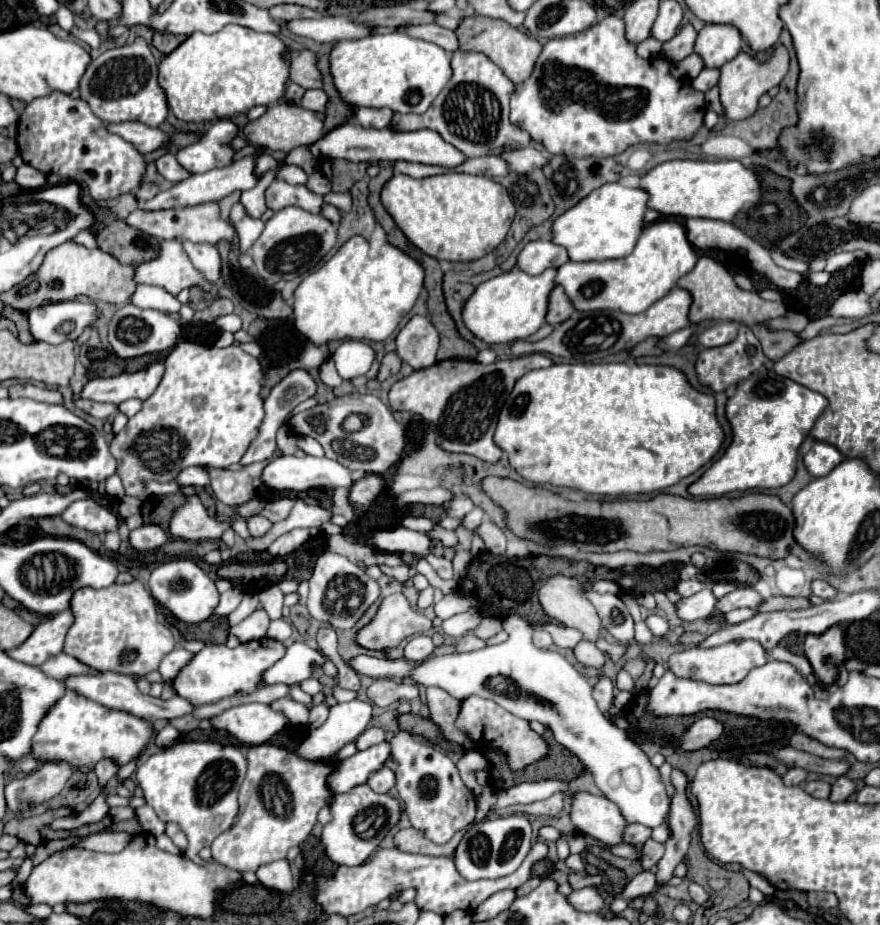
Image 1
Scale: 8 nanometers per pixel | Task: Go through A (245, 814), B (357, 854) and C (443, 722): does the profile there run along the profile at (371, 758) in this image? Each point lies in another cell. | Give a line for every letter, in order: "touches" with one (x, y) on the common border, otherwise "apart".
A: touches (326, 779)
B: touches (349, 790)
C: apart

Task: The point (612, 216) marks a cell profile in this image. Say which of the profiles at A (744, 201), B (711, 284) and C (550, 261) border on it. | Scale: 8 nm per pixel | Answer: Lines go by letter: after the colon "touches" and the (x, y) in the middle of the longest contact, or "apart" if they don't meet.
A: touches (646, 194)
B: apart
C: touches (560, 246)

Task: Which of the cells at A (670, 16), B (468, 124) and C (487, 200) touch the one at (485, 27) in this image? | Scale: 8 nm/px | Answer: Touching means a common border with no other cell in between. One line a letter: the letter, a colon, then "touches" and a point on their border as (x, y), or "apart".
A: apart
B: touches (491, 61)
C: apart

